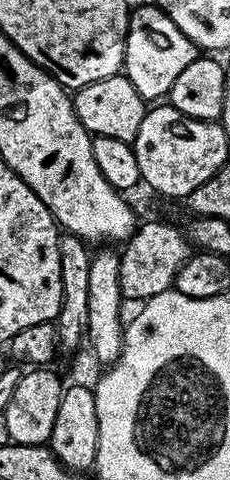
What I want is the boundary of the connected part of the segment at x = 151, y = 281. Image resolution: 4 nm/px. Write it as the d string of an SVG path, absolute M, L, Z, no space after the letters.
M147 220L142 224L143 221L132 231L126 241L127 249L122 249L119 257L119 289L123 291L128 301L145 302L157 294L172 291L177 270L181 270L181 266L193 255L193 245L182 227L177 228L173 224L166 224L163 220Z

